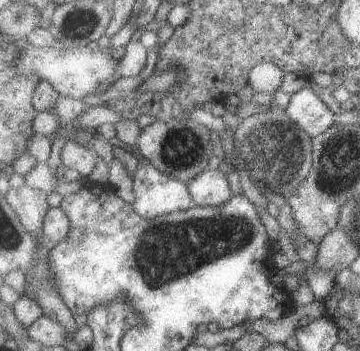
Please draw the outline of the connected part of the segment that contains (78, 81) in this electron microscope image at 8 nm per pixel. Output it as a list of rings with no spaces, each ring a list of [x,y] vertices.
[[[29,43],[20,49],[20,56],[16,67],[24,76],[37,76],[41,80],[46,79],[53,89],[66,98],[83,99],[89,93],[94,94],[96,89],[103,84],[109,87],[117,79],[115,72],[119,60],[110,57],[111,54],[103,53],[101,47],[90,49],[87,46],[80,48],[37,47]]]

